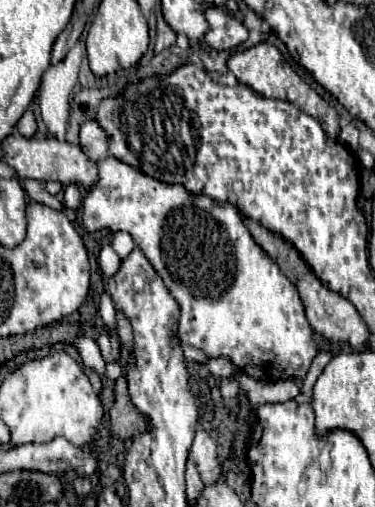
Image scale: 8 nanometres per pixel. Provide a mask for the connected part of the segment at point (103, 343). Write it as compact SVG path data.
M102 333L102 335L98 337L98 341L96 341L96 343L98 343L100 351L102 351L104 361L112 363L112 361L116 361L116 359L118 359L118 355L120 355L120 339L118 339L118 337L110 339L110 335L108 335L108 333Z

